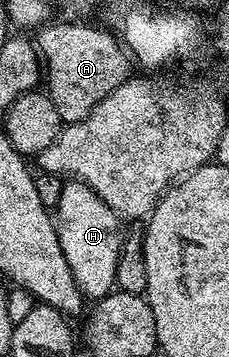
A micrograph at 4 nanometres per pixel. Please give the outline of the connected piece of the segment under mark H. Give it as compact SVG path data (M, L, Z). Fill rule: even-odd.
M78 181L64 182L57 206L59 244L79 290L88 300L98 301L111 294L116 286L118 257L125 236L122 225L120 215L109 209L109 205L105 205L105 201L101 201L101 197L97 197L89 185Z

